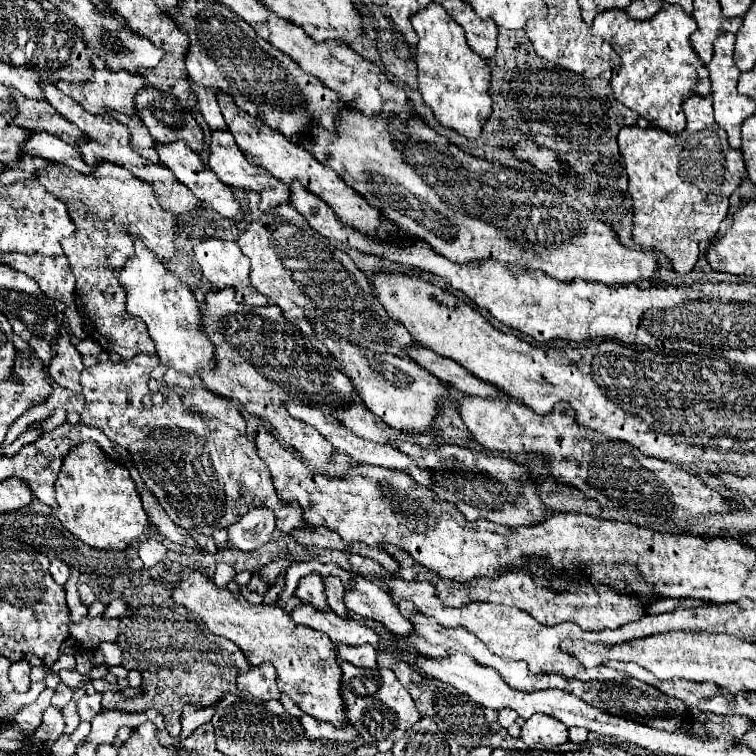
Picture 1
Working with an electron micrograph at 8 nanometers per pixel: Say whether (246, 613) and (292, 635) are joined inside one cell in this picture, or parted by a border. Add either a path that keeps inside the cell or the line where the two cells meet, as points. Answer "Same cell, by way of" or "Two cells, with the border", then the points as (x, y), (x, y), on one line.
Same cell, by way of (269, 624)

